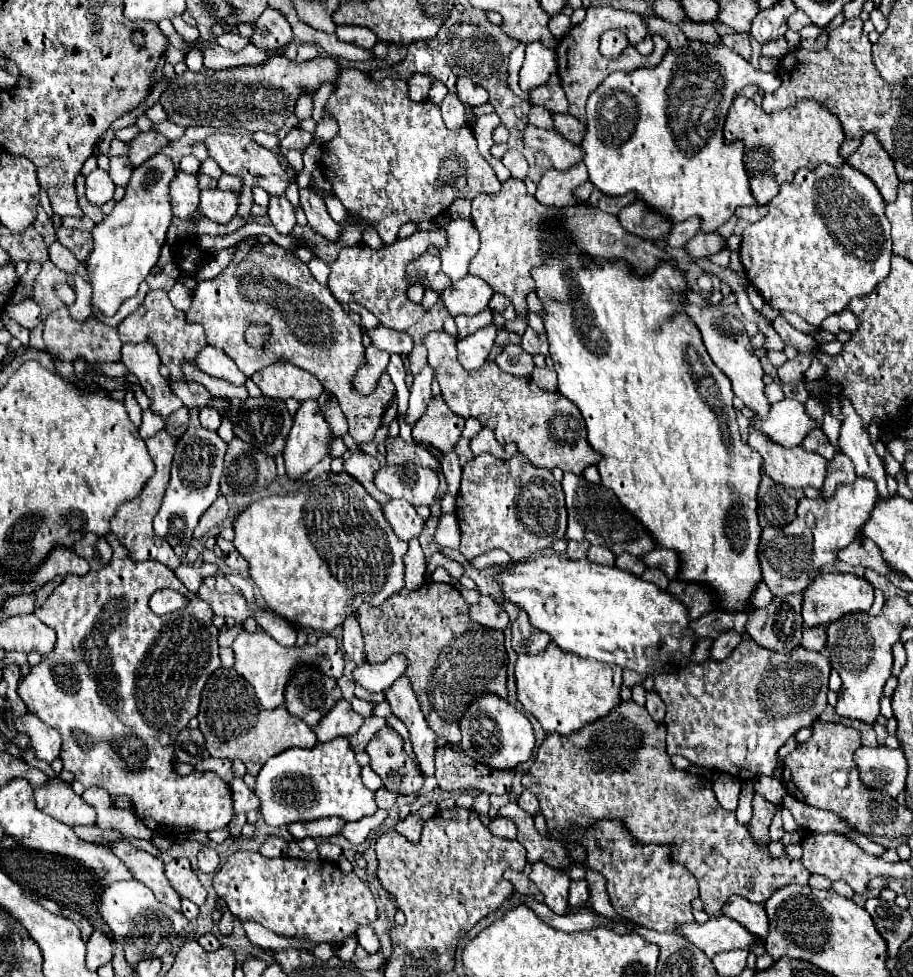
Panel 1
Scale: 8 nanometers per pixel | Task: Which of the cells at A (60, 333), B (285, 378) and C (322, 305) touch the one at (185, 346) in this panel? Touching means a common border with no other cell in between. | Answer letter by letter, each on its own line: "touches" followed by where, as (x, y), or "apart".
A: touches (118, 335)
B: apart
C: touches (197, 323)

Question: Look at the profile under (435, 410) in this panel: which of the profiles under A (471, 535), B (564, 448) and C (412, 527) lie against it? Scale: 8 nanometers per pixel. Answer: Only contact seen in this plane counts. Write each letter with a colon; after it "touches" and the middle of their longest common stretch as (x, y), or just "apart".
A: touches (460, 481)
B: touches (451, 408)
C: apart

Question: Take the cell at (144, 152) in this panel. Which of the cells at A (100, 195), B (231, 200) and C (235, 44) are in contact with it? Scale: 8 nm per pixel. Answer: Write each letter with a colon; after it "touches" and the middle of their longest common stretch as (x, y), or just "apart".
A: apart
B: apart
C: apart

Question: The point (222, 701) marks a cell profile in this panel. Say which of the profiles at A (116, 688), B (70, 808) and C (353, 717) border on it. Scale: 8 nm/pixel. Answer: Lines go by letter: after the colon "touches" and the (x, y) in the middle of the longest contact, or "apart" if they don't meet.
A: touches (202, 691)
B: apart
C: touches (315, 734)

